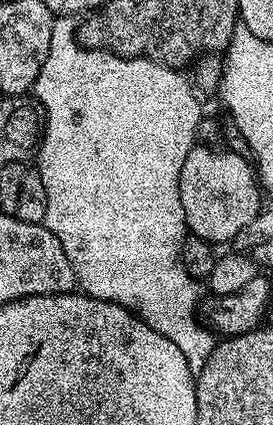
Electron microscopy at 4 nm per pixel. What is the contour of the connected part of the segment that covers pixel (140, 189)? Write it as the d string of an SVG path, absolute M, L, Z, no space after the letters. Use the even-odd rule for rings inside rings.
M71 17L56 18L50 32L50 52L46 56L46 64L42 64L42 72L38 72L34 87L35 101L42 107L43 137L40 139L38 158L48 166L56 166L52 170L56 178L45 176L42 180L46 188L43 225L58 236L62 252L66 252L83 293L118 304L141 318L150 328L154 328L154 332L178 344L182 356L186 356L188 367L199 372L212 355L218 338L198 317L197 283L184 270L182 256L186 223L180 211L178 192L182 163L197 141L200 128L202 111L196 99L197 91L189 75L187 78L184 75L187 73L177 67L163 66L153 58L127 59L128 178L116 178L116 169L124 158L124 98L116 94L115 80L108 78L108 58L109 51L80 45L78 26ZM52 137L60 138L60 146L64 150L48 150L52 146L48 138Z

